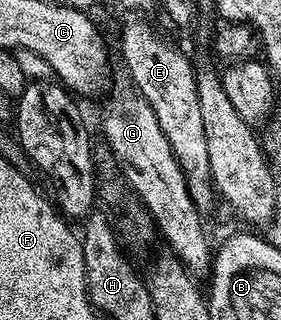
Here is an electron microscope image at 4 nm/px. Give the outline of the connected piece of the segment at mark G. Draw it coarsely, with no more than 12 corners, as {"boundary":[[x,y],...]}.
{"boundary":[[154,109],[104,111],[111,158],[165,243],[209,274],[205,221]]}

